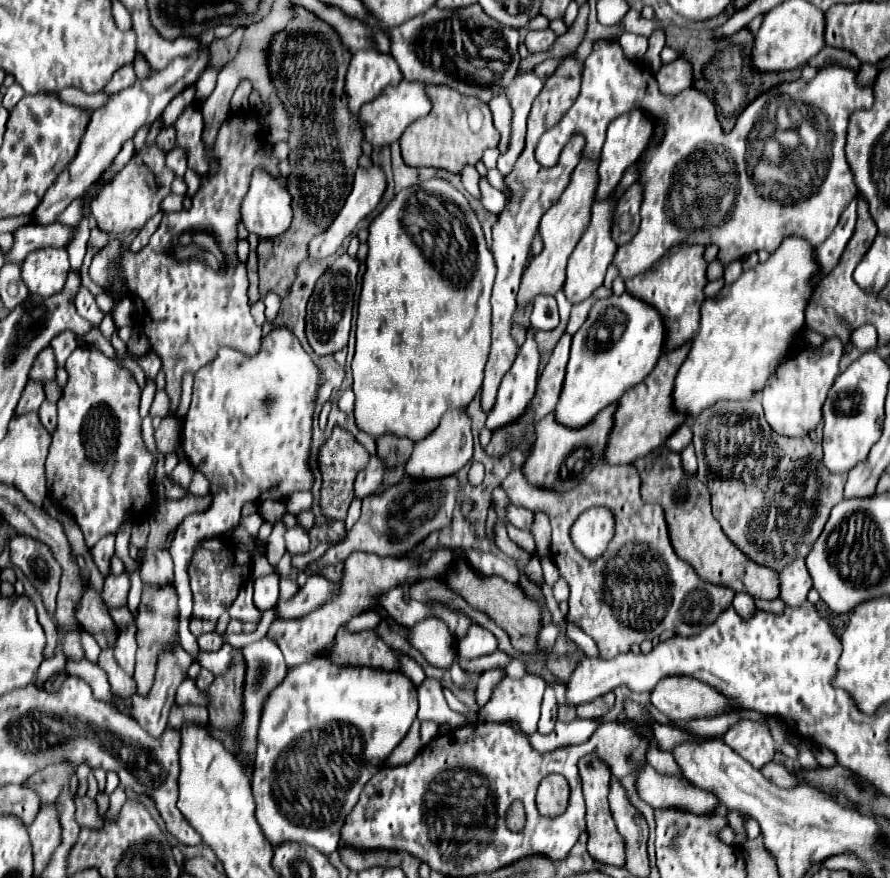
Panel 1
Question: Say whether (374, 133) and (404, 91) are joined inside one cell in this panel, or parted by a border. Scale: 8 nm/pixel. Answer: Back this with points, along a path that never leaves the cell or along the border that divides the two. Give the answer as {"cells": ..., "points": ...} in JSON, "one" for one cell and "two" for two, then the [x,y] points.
{"cells":"one","points":[[391,111]]}

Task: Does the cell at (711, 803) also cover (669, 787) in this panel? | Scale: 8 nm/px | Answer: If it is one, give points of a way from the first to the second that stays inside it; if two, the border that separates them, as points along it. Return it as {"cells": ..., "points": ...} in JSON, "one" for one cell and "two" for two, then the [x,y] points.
{"cells":"one","points":[[690,799]]}

